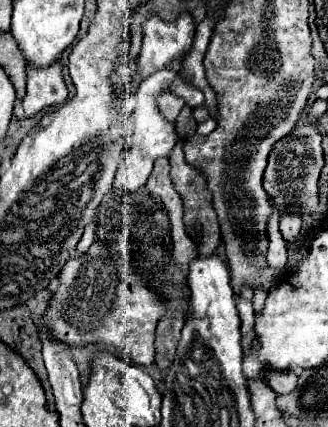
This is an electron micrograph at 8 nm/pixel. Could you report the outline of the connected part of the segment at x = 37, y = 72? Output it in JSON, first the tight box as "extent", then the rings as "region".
{"extent":[23,61,67,117],"region":[[[61,61],[47,65],[47,69],[27,67],[27,93],[23,97],[25,117],[33,117],[47,105],[59,105],[67,101],[67,87],[61,77]]]}

